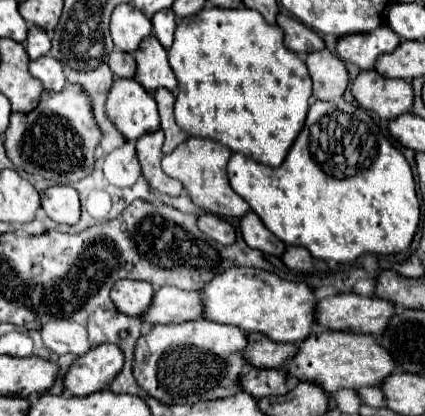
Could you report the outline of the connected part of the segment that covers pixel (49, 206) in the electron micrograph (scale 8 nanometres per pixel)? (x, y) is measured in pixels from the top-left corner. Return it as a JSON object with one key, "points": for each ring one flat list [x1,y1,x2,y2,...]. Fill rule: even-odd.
{"points":[[51,186,41,194,41,206,47,216,59,224,73,226,79,222,81,204,79,192,71,186]]}

